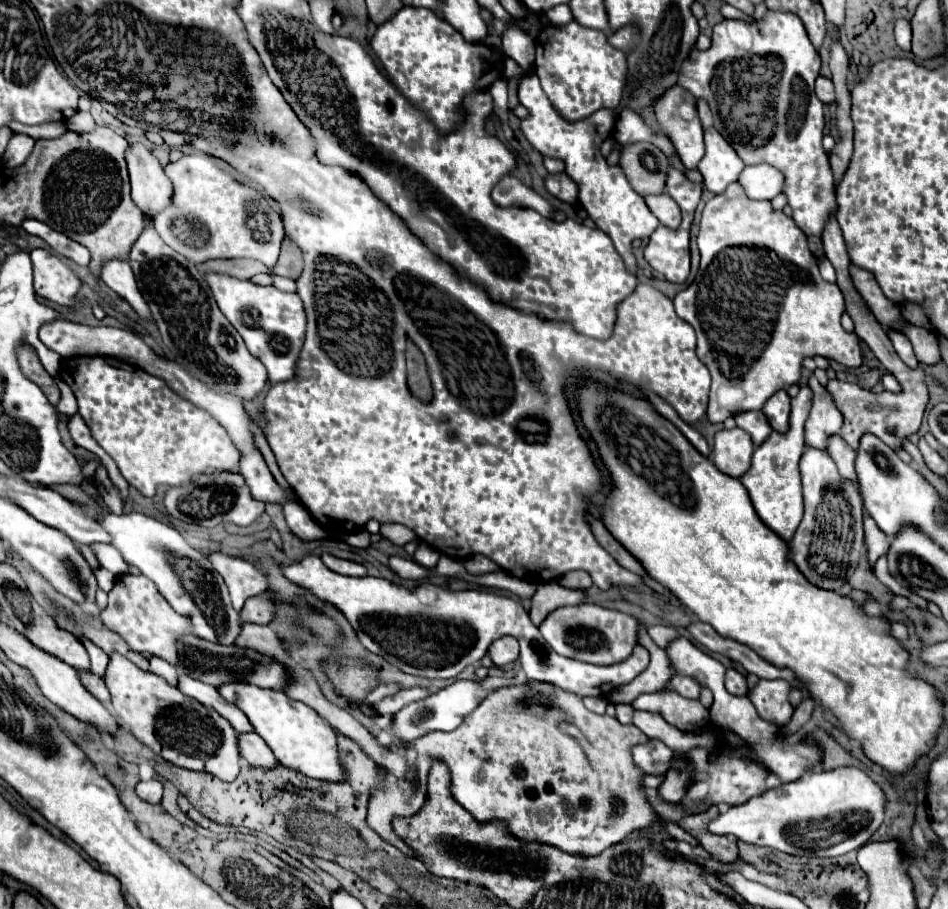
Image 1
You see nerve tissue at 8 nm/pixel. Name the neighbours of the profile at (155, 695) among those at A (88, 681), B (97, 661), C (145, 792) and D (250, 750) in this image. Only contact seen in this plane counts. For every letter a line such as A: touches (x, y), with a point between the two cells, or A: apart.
A: touches (107, 690)
B: touches (106, 666)
C: apart
D: touches (237, 747)

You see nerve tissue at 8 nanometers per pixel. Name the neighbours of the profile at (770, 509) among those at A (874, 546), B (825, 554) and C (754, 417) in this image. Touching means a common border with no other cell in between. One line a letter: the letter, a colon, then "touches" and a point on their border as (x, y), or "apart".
A: apart
B: touches (802, 492)
C: touches (765, 438)

